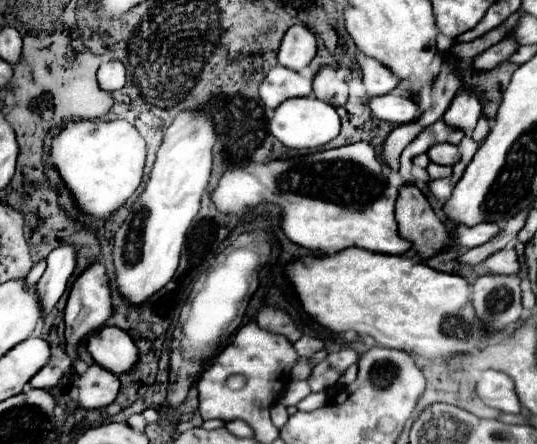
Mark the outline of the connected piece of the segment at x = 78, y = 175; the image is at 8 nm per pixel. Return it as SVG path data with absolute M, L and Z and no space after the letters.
M76 120L52 138L50 160L76 206L92 218L108 218L138 190L146 164L146 142L126 120Z

